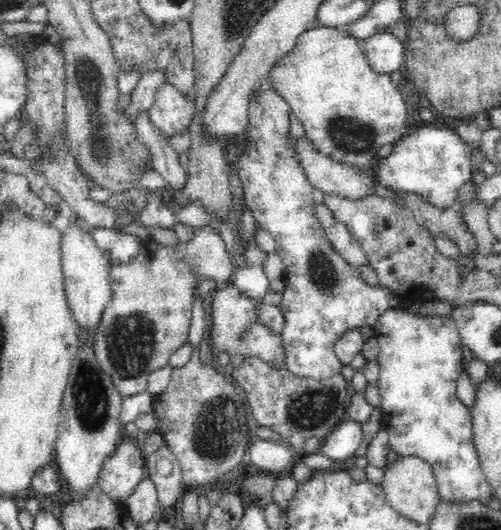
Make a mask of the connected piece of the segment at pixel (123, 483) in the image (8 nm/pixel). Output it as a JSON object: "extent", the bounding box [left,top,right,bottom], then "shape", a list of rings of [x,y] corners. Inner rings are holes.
{"extent":[97,439,145,505],"shape":[[[122,439],[116,451],[104,462],[97,483],[116,502],[124,505],[126,498],[144,477],[145,456],[140,451],[139,440]]]}

